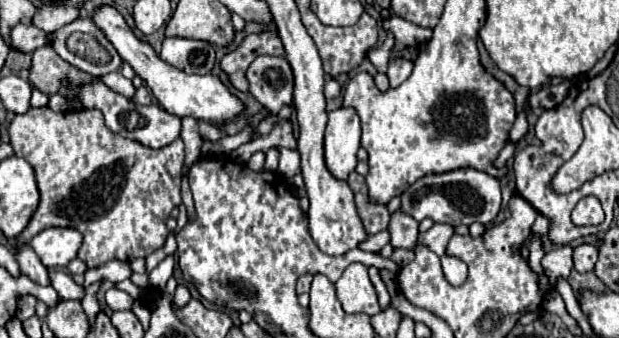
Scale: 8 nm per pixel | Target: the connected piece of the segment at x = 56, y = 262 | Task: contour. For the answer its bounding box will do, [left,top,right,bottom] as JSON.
[29,226,83,268]

